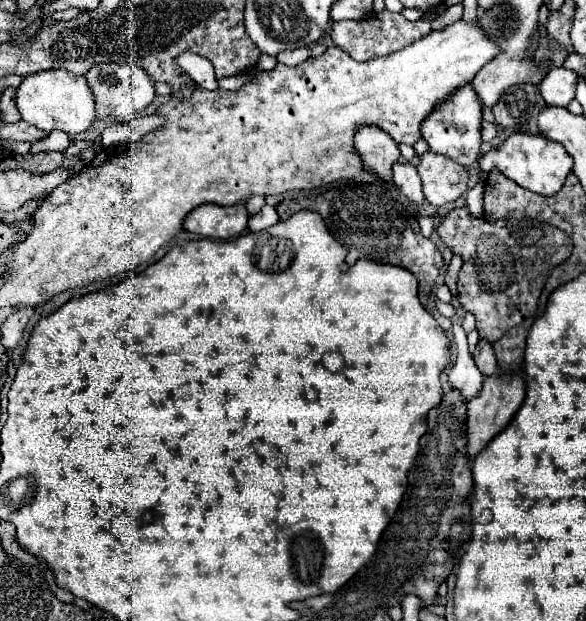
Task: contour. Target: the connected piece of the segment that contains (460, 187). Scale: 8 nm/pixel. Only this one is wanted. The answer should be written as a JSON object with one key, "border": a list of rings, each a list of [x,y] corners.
{"border":[[[425,151],[417,165],[417,173],[423,183],[425,199],[435,207],[453,203],[467,191],[469,175],[465,167],[445,155]]]}

